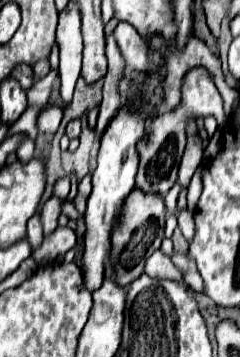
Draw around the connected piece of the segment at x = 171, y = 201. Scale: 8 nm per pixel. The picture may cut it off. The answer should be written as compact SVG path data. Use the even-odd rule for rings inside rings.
M173 185L171 191L167 193L167 197L163 197L163 201L165 201L165 205L167 205L167 215L173 215L173 213L175 213L179 191L181 191L181 187L179 187L179 185Z

